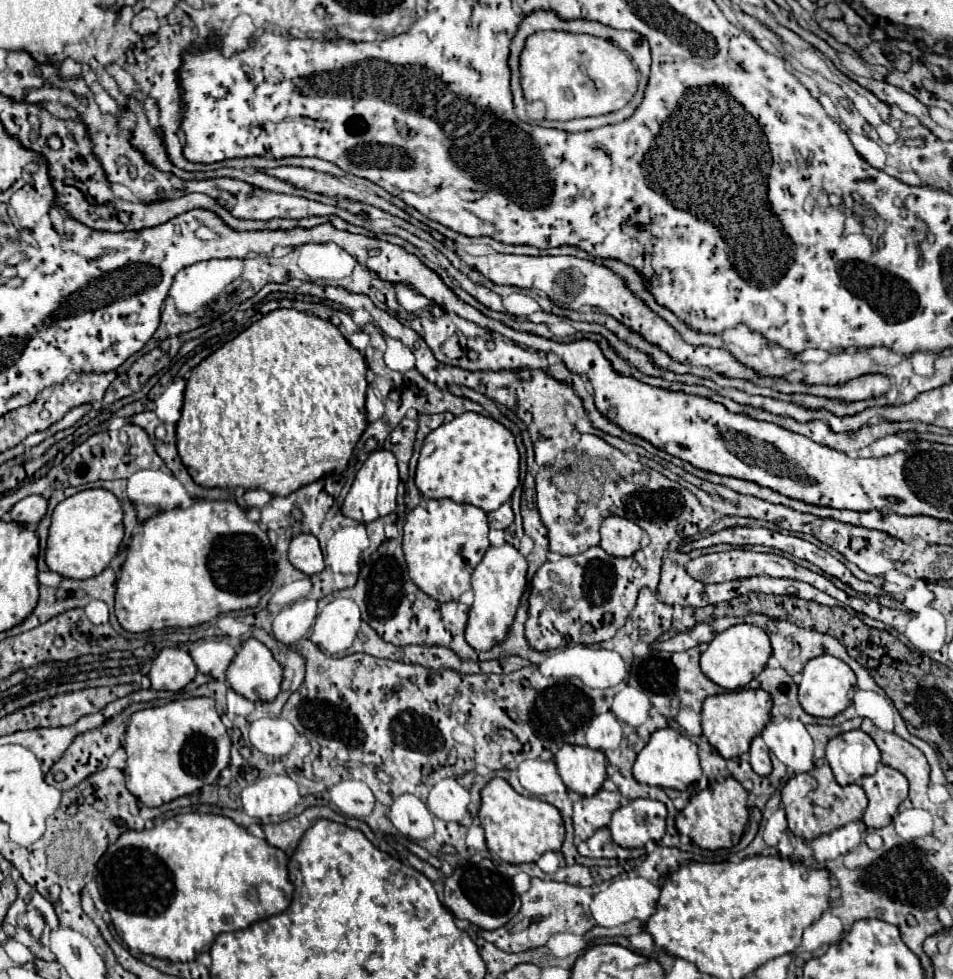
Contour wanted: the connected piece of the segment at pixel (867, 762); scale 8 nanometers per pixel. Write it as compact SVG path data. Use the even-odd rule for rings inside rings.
M854 729L828 741L826 759L840 785L860 785L864 775L872 775L876 771L880 763L880 749L868 733Z

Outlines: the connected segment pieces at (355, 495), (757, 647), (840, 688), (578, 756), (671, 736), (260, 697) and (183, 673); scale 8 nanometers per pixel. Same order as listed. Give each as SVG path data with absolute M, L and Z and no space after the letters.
M386 449L374 451L366 459L366 463L360 467L360 471L356 473L352 489L348 491L348 495L344 499L342 513L350 519L360 521L360 523L370 523L378 517L392 513L396 509L396 487L398 487L398 483L400 483L398 465L396 465L396 457L392 455L392 451L386 451Z
M742 623L742 625L732 625L714 637L714 641L702 653L700 667L704 675L712 679L716 685L724 687L726 691L736 691L744 689L756 675L760 675L770 655L772 655L772 645L768 633L756 625Z
M820 655L806 663L802 671L802 683L798 689L798 701L806 713L816 717L834 717L842 713L856 693L856 675L854 671L834 655Z
M564 745L554 761L564 785L584 797L594 795L606 779L606 755L586 745Z
M658 729L652 733L646 747L638 753L634 763L634 779L638 783L656 785L656 787L672 787L672 789L686 789L688 785L696 783L702 775L700 761L698 761L698 747L694 741L690 741L684 733L676 729Z
M250 637L236 651L226 671L226 681L250 701L272 701L280 693L282 667L264 643Z
M166 647L154 659L148 677L152 681L152 689L180 691L196 677L196 673L198 669L188 651L180 647Z

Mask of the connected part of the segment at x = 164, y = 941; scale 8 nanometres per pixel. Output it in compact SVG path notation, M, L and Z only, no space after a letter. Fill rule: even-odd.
M186 813L144 831L124 831L98 861L98 887L114 929L130 949L168 961L194 961L220 933L244 929L262 913L278 913L292 901L294 883L288 875L290 857L258 839L230 817L214 813Z

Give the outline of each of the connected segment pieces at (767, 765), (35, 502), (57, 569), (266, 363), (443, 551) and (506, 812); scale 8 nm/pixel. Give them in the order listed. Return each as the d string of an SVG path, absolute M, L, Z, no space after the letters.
M754 737L750 743L750 765L758 775L768 775L772 771L770 753L768 753L768 747L764 745L762 737Z
M30 495L18 501L12 507L10 515L12 515L12 521L34 529L40 523L40 519L46 515L46 509L48 509L48 501L42 495Z
M84 489L56 505L46 545L46 563L50 571L70 579L90 579L100 575L118 553L124 539L122 505L108 489Z
M274 309L266 313L260 321L252 323L246 331L242 331L236 339L228 341L220 349L216 349L212 355L208 355L200 365L196 365L190 373L190 379L186 383L184 391L184 407L182 407L182 417L176 423L176 441L178 441L178 453L192 475L196 483L202 487L244 487L244 489L264 489L272 495L290 495L298 487L304 487L308 483L318 481L320 477L328 473L342 473L352 457L354 445L362 437L368 419L366 419L366 359L364 355L354 349L340 329L332 325L328 319L320 319L316 315L296 311L296 309Z
M422 499L404 525L404 555L410 579L436 601L458 601L468 591L474 567L490 547L488 519L480 507L452 499Z
M494 777L482 789L482 805L478 811L480 827L486 833L486 847L508 863L532 863L546 851L560 851L564 843L564 823L560 811L536 797L524 797L512 785Z

